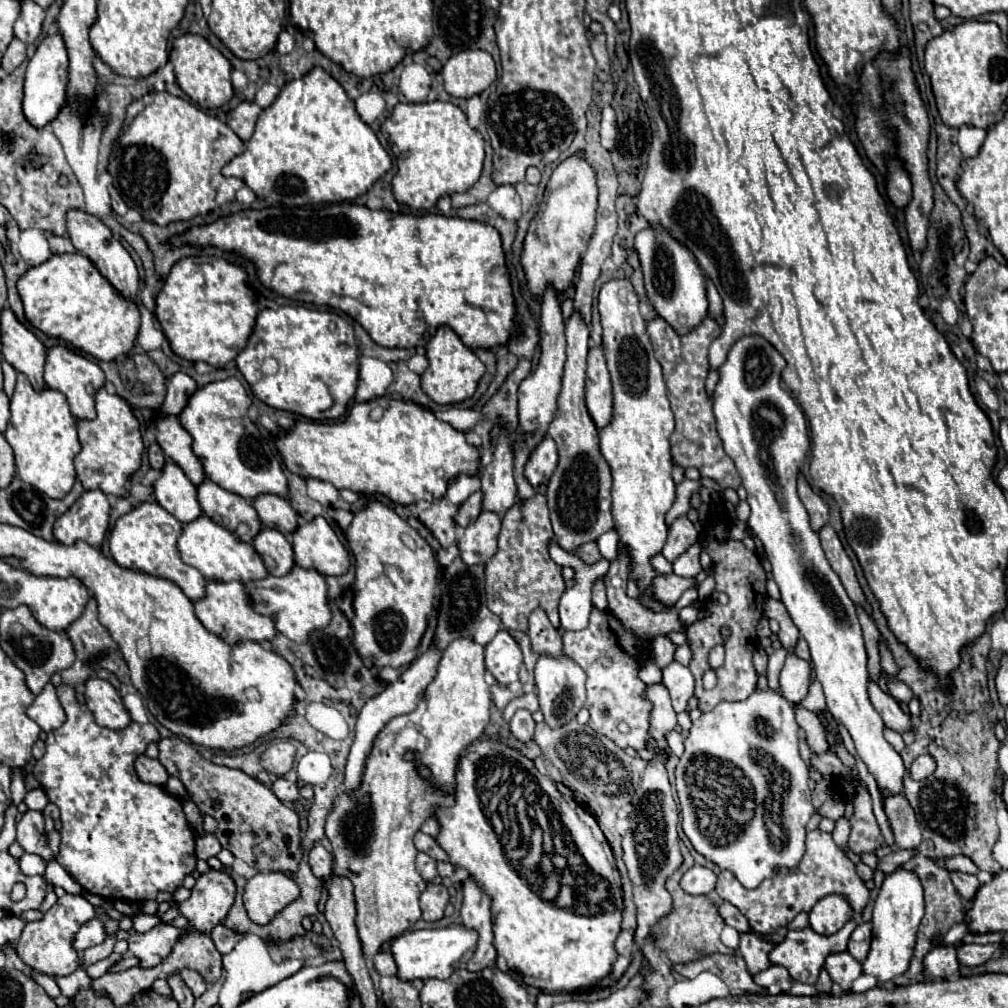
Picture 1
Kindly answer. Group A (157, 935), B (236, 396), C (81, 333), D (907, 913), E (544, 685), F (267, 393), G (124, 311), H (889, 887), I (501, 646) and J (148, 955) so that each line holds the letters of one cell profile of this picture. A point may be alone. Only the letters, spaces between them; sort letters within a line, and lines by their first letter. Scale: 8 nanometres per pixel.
A J
B
C G
D H
E
F
I

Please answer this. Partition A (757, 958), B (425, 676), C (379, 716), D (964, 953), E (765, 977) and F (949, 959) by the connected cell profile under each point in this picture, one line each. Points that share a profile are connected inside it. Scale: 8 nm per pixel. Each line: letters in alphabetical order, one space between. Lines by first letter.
A
B C
D
E
F

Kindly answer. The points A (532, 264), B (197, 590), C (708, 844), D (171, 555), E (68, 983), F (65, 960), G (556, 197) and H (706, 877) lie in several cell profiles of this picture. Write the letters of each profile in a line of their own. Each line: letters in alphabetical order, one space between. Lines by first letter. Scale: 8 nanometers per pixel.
A G
B D
C
E
F
H

